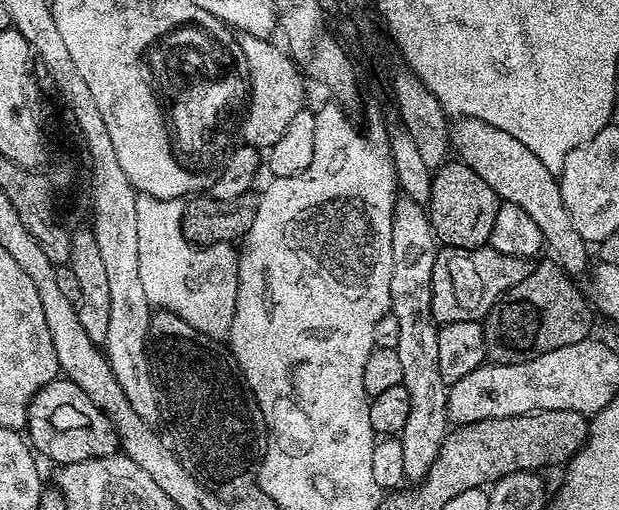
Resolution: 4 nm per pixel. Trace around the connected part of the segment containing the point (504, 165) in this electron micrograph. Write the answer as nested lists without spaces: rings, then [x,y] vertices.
[[[475,117],[457,118],[449,132],[450,144],[457,160],[472,167],[472,171],[476,171],[476,175],[480,175],[480,179],[492,187],[499,202],[521,207],[528,211],[528,215],[532,215],[536,227],[540,227],[545,248],[554,252],[551,254],[559,267],[571,275],[585,274],[591,264],[592,253],[586,250],[589,249],[588,243],[580,231],[572,227],[572,219],[568,215],[568,207],[564,207],[562,186],[556,174],[548,171],[542,160],[532,155],[532,151],[528,151],[520,139]]]

